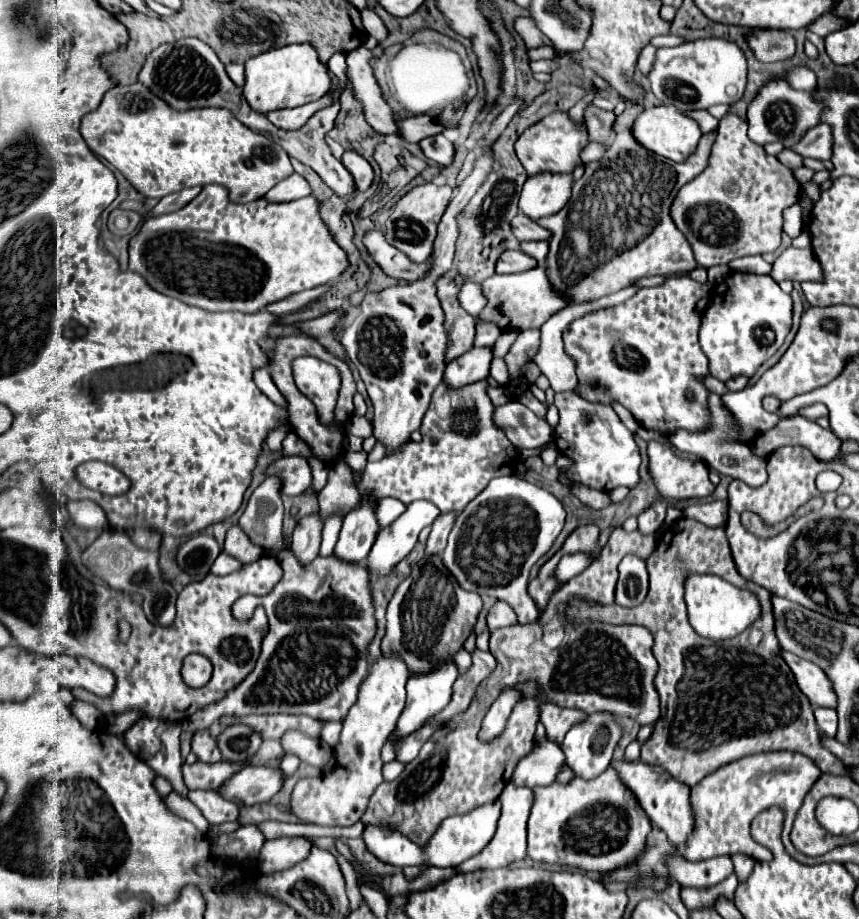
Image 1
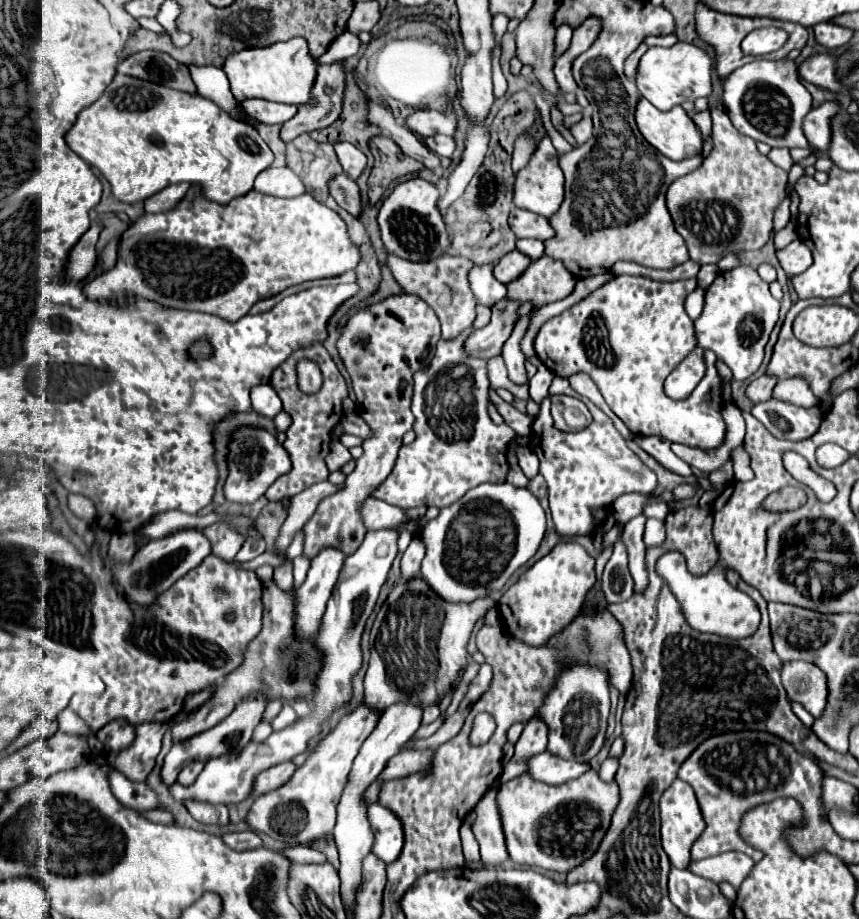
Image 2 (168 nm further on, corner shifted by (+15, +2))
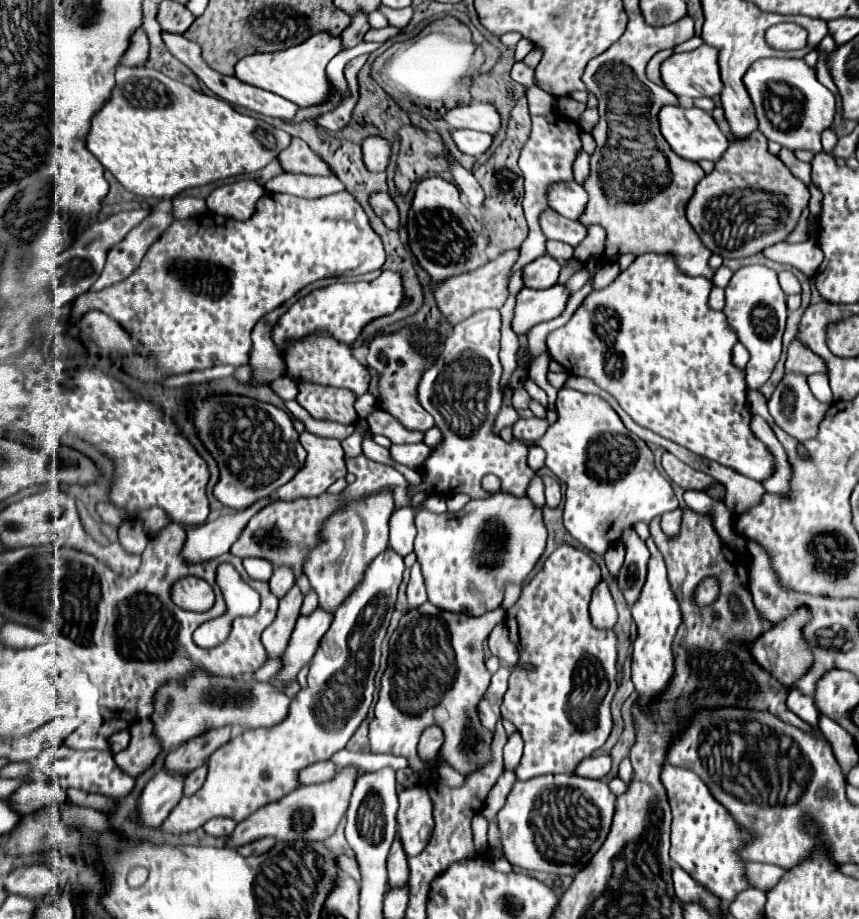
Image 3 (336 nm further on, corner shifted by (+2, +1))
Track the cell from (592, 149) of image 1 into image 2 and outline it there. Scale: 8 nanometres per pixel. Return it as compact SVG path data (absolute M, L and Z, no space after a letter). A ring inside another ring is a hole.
M584 116L580 122L576 122L576 124L570 126L570 132L572 132L572 136L576 138L578 144L586 142L592 136L592 118Z

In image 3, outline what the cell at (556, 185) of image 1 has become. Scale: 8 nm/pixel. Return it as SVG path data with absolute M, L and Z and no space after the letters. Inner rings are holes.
M575 181L553 183L547 189L547 205L567 219L579 219L587 205L587 193Z

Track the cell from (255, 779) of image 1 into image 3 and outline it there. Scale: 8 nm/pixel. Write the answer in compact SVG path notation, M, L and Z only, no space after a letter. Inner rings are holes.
M331 761L313 763L313 765L305 767L303 771L299 771L299 785L311 785L311 783L321 783L325 779L331 779L335 769L337 769L337 765L333 765Z

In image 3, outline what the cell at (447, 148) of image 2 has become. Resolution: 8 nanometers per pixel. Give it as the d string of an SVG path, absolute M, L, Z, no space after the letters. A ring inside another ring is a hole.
M453 131L451 137L453 137L453 141L461 153L473 155L473 157L483 155L489 149L491 139L493 139L491 135L477 133L477 131Z

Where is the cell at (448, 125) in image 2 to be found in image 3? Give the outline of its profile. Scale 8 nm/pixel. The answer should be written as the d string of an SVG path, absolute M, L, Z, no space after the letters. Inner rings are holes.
M473 103L473 105L455 107L443 119L453 129L473 129L473 131L483 131L491 135L495 135L501 127L499 113L489 103Z

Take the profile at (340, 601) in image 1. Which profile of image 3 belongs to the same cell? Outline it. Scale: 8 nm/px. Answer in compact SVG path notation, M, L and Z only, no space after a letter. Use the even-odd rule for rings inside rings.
M217 727L211 731L205 731L205 735L199 735L195 739L189 739L175 749L165 759L165 769L173 773L189 773L205 763L205 759L217 751L221 745L225 745L231 739L231 727Z

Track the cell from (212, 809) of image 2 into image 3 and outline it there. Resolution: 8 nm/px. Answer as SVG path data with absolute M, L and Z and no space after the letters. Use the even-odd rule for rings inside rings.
M213 817L213 819L209 819L209 821L203 825L203 829L205 829L209 835L215 835L215 837L219 837L219 835L229 835L229 833L233 833L235 827L237 827L237 821L229 819L229 817Z

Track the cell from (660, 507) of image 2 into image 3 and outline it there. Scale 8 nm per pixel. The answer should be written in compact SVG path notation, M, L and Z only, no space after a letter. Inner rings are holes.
M563 387L557 395L557 421L547 429L547 433L535 441L547 453L545 465L565 483L565 529L589 551L603 555L619 537L625 527L633 527L637 521L651 521L663 513L675 511L679 501L673 493L671 483L661 477L653 463L653 453L645 441L633 435L619 415L605 403L605 399L589 393L579 393L575 389Z

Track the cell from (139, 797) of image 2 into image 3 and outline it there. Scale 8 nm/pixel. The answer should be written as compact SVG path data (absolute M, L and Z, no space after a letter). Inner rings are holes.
M49 747L39 757L35 757L35 767L41 773L45 773L49 779L53 779L61 789L75 787L75 789L103 793L107 797L117 799L117 797L129 795L135 787L135 779L117 767L117 763L113 761L113 755L109 751L79 751L79 749L71 749L71 747L63 747L63 749Z

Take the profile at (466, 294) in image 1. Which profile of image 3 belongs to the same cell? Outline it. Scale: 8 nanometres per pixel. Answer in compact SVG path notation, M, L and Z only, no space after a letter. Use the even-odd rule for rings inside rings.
M533 117L533 131L529 141L525 143L525 147L521 149L521 157L519 157L519 167L523 171L525 177L525 197L523 197L523 209L525 209L525 217L527 217L527 225L529 225L529 237L525 239L525 243L519 249L519 259L515 261L515 265L511 267L509 277L521 269L525 263L545 255L545 235L541 233L541 229L537 227L537 215L547 209L547 199L545 199L545 191L547 185L557 183L557 181L569 181L573 179L573 171L571 165L575 161L577 151L581 149L581 141L579 141L579 127L575 123L569 123L567 117Z

